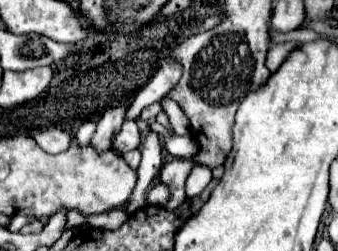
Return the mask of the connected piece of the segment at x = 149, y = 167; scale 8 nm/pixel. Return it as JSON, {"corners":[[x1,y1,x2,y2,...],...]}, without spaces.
{"corners":[[149,133,141,145,141,165,137,169,139,173,139,179,137,179,137,185,133,189,133,195,131,195,131,203,127,205,127,213,133,213,137,209,141,209,145,205,145,195,149,191,149,185,151,181,159,175,159,169,163,165,163,155,161,155,161,143,159,143,159,137,157,133]]}

